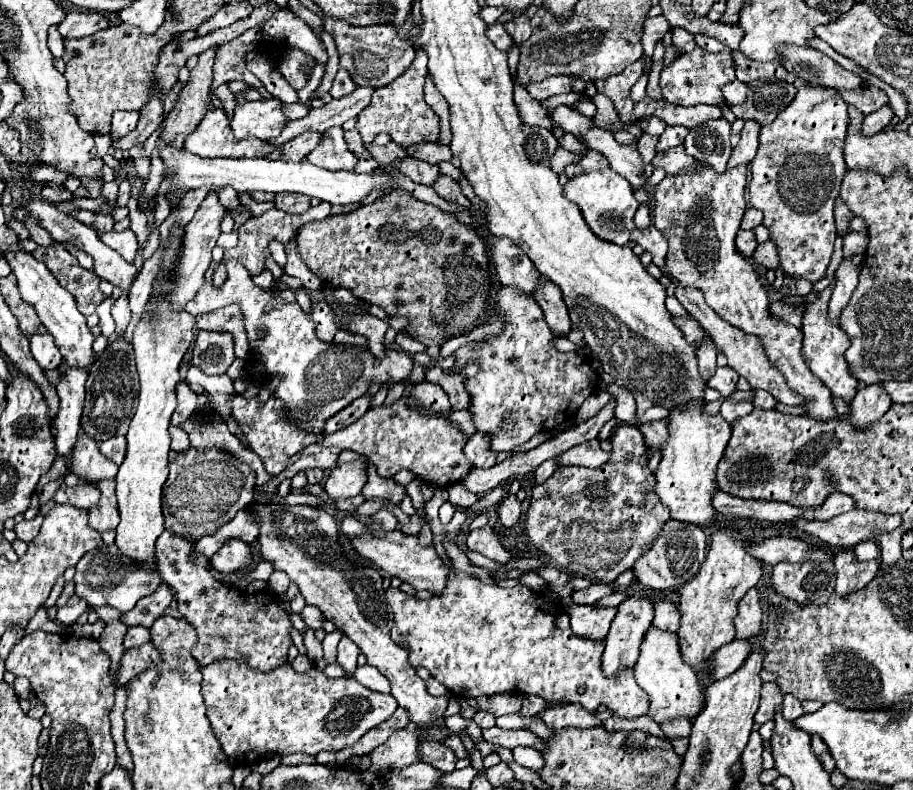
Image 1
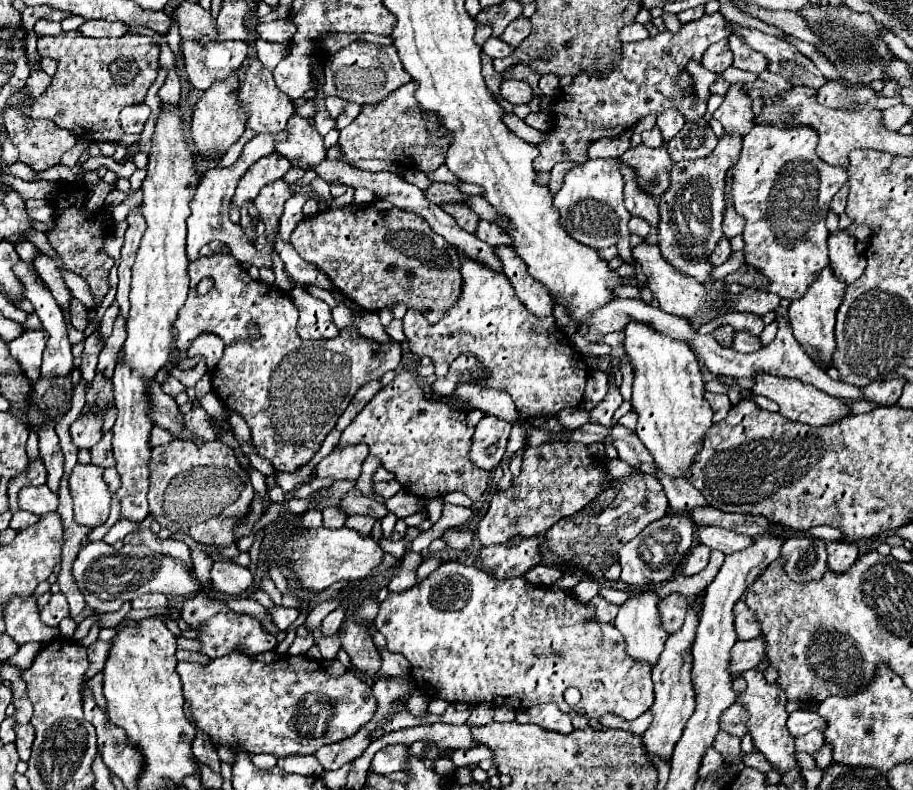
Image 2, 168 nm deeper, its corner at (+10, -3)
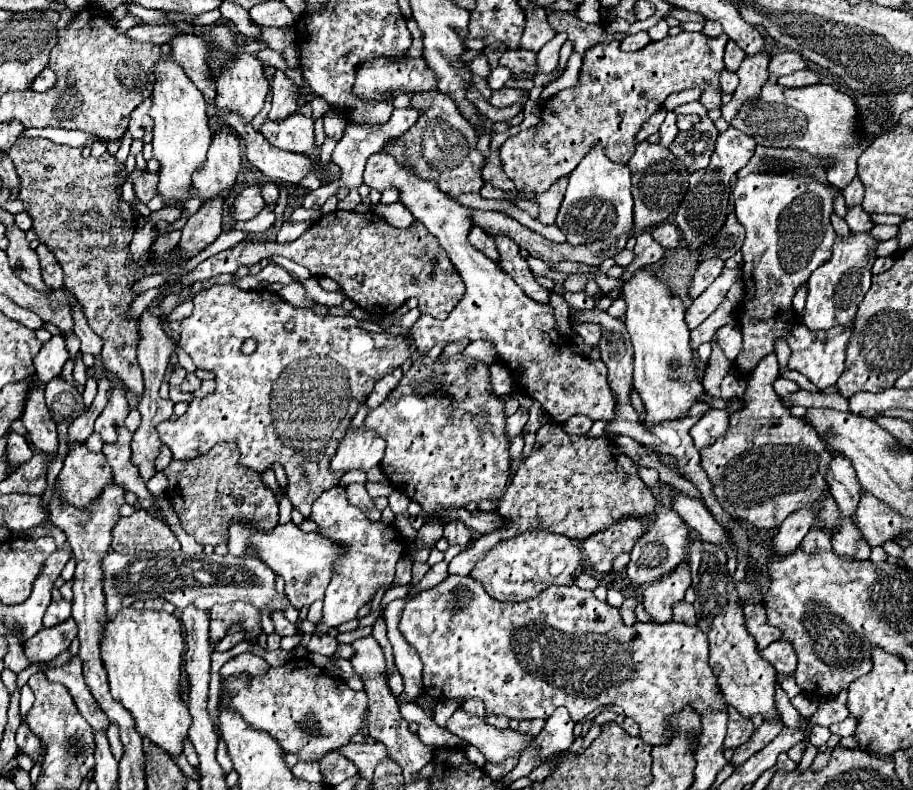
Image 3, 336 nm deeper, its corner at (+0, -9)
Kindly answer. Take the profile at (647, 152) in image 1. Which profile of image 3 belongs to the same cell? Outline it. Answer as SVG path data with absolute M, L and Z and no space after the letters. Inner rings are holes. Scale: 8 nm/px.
M667 112L667 116L665 116L665 122L661 124L661 128L659 128L659 134L661 134L661 146L669 146L671 144L671 140L677 136L677 114L675 112Z

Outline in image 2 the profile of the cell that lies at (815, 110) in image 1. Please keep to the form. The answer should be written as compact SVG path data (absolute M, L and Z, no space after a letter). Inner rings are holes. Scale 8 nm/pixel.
M755 124L747 136L743 136L743 148L739 162L731 168L733 174L733 206L747 220L743 230L745 240L745 260L753 268L761 270L769 280L769 292L799 300L807 288L817 280L817 274L829 266L827 258L827 238L825 218L829 212L829 202L847 182L847 170L829 166L817 156L819 134L811 126L779 126L779 124Z

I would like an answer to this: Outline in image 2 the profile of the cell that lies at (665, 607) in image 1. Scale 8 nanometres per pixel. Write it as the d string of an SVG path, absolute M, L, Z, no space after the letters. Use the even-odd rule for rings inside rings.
M671 594L659 602L659 614L661 614L661 626L665 632L677 630L685 618L685 610L689 606L689 600L679 594Z

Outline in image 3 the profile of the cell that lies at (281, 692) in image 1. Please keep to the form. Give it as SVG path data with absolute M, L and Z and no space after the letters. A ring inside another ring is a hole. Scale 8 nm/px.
M307 658L289 660L279 668L271 668L265 676L251 678L251 686L235 698L227 698L227 702L249 726L269 732L283 752L295 752L303 762L319 760L333 748L349 744L351 736L361 730L367 710L365 692L351 690L343 680L331 678Z

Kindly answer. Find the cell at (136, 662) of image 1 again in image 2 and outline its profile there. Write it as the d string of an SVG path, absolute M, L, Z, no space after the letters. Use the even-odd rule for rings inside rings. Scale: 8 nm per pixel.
M103 672L95 674L93 678L89 678L89 680L87 680L87 686L89 686L89 690L93 692L95 702L105 710L105 696L103 696Z

